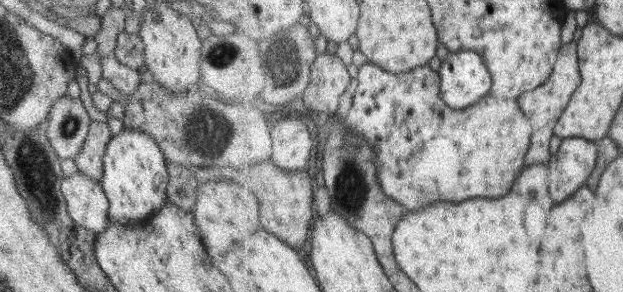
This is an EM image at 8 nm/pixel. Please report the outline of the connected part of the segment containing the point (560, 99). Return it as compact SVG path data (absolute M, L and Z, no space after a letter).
M574 40L567 43L567 48L563 50L559 58L557 72L554 72L555 76L551 77L549 84L546 83L543 88L536 88L535 92L527 92L527 95L522 95L518 100L531 118L531 122L535 124L534 143L528 155L529 164L537 164L537 162L549 164L554 157L553 138L555 138L557 126L584 82L582 64L579 62L579 43L580 41Z

